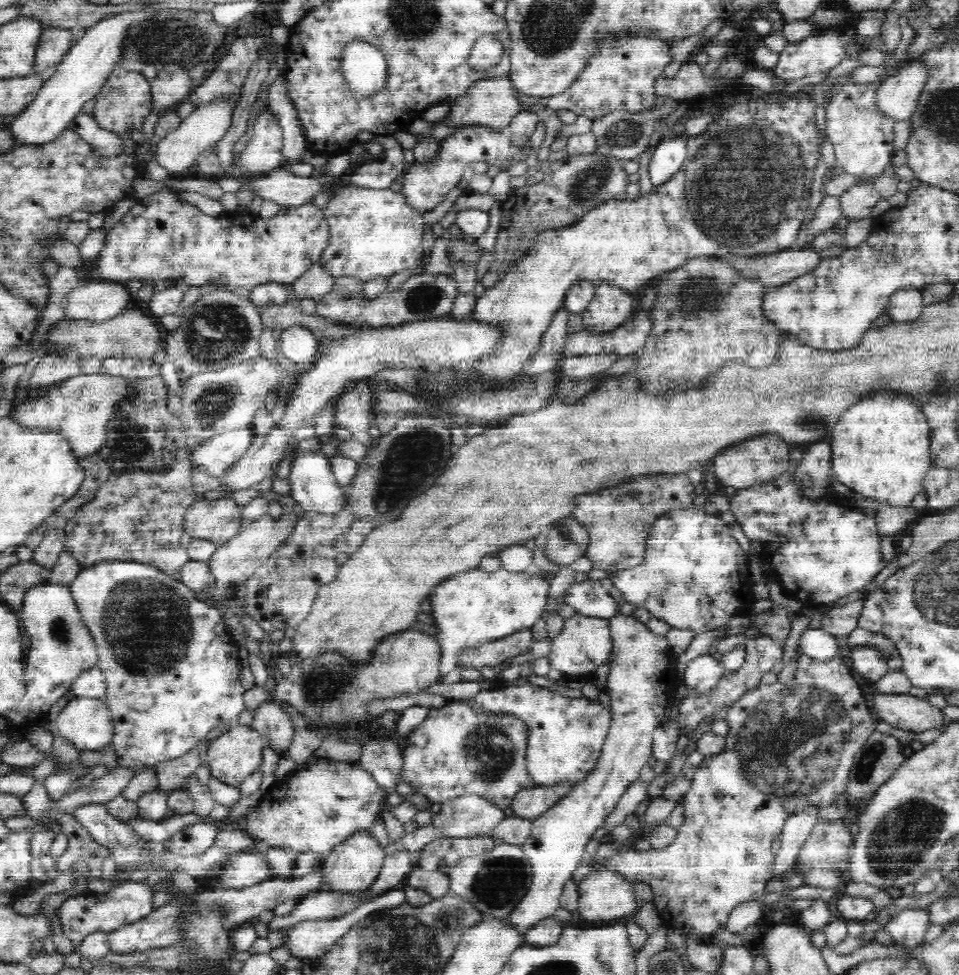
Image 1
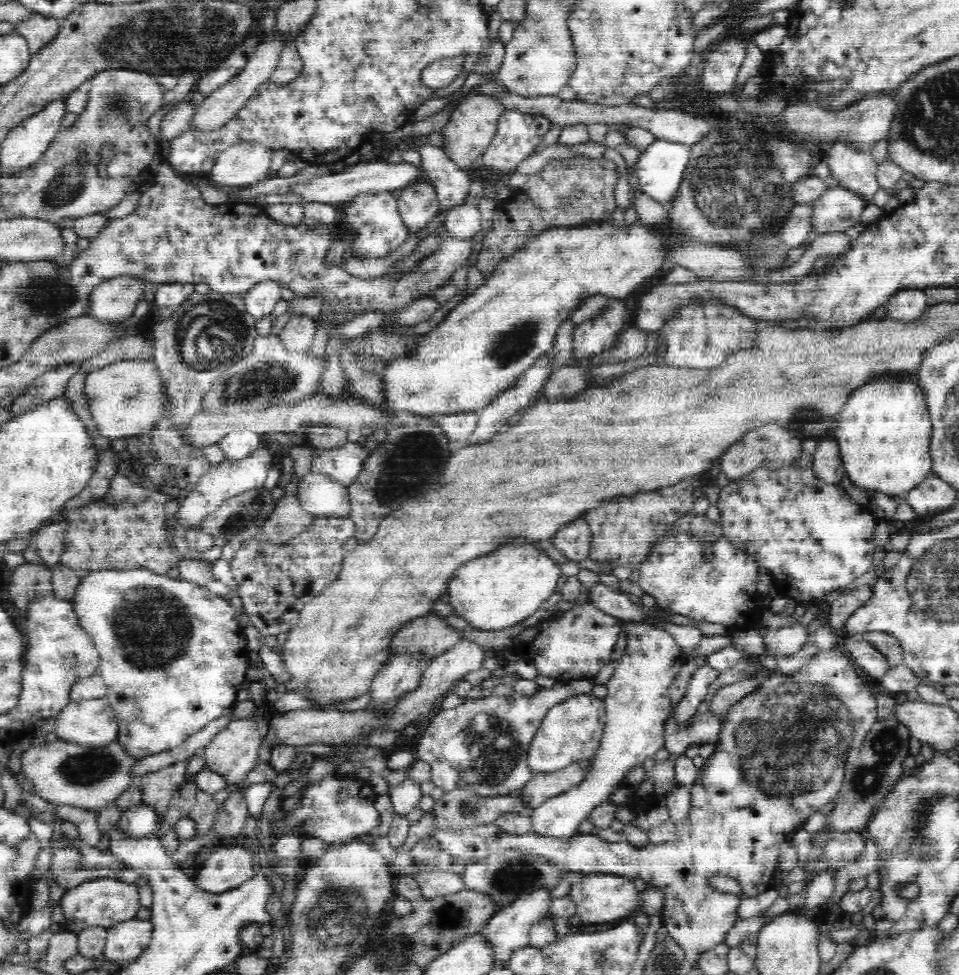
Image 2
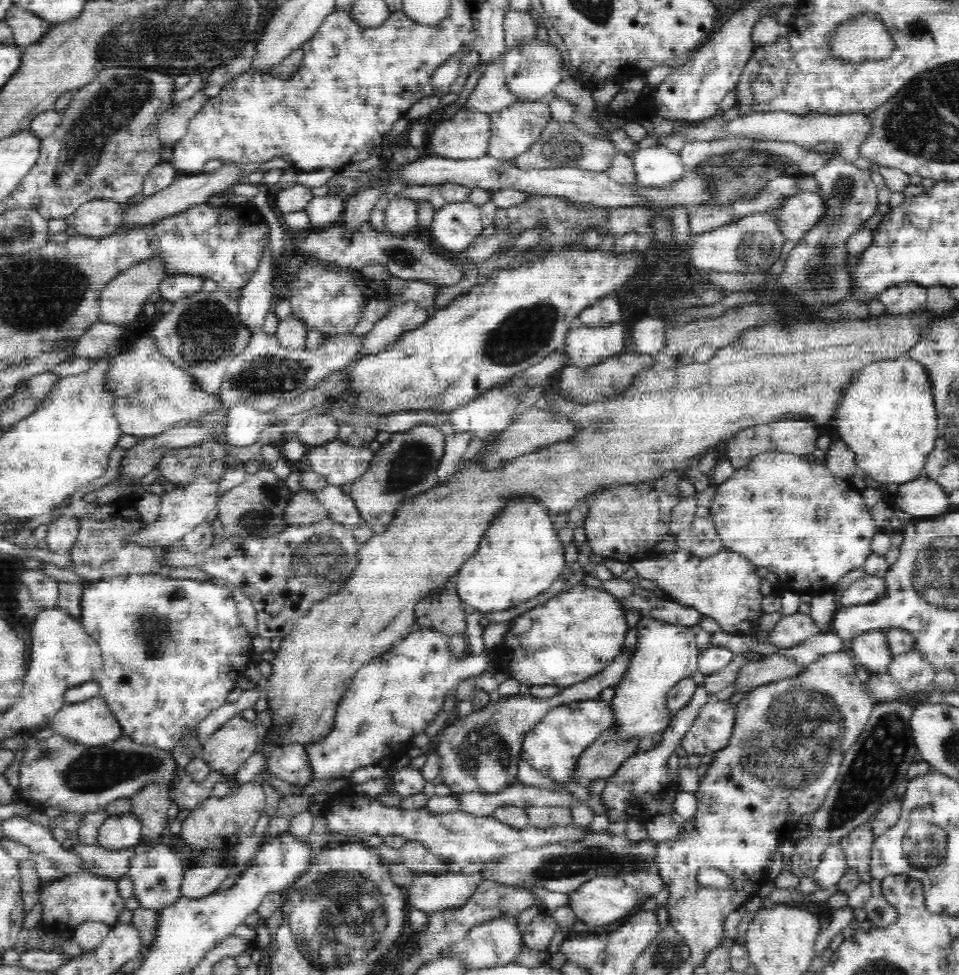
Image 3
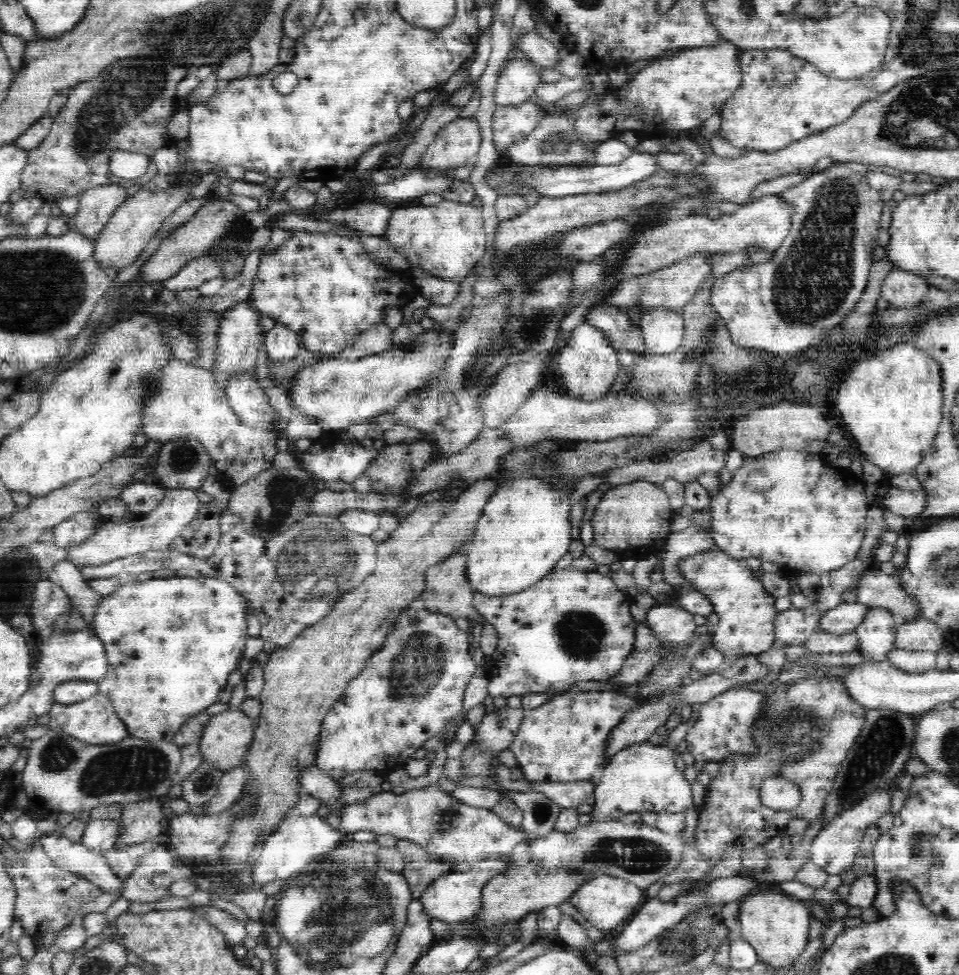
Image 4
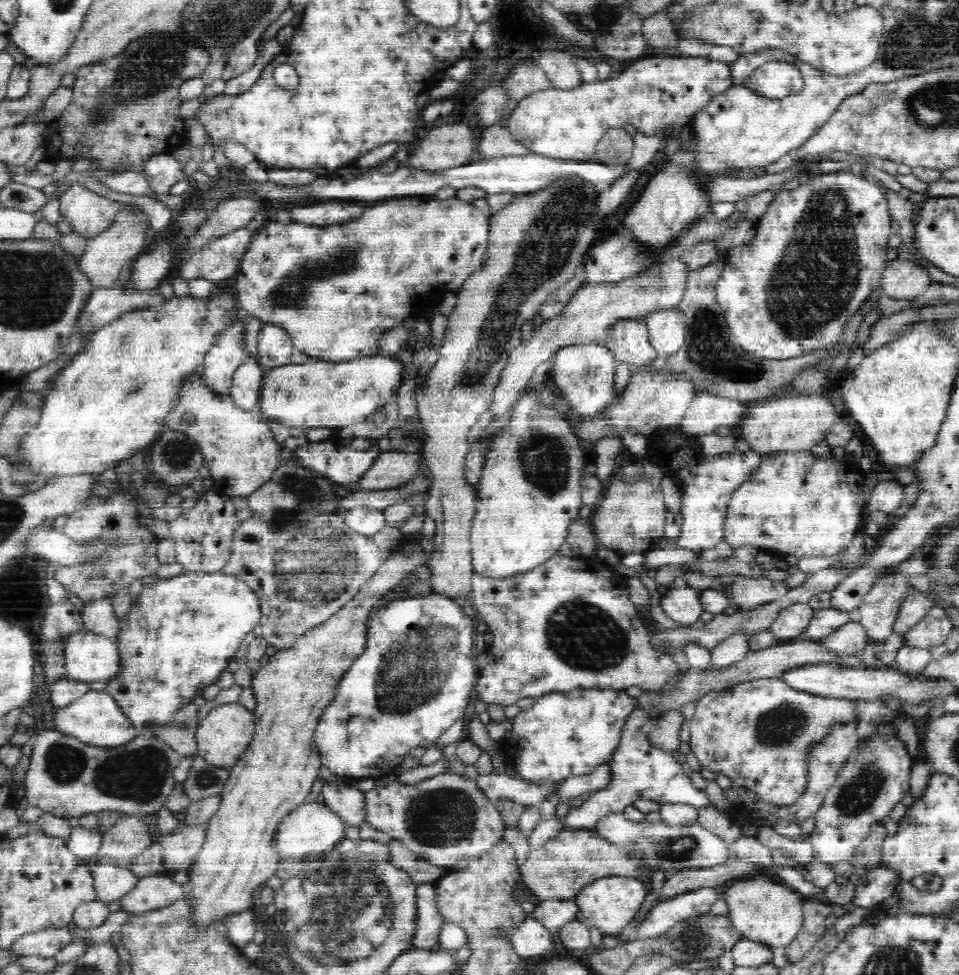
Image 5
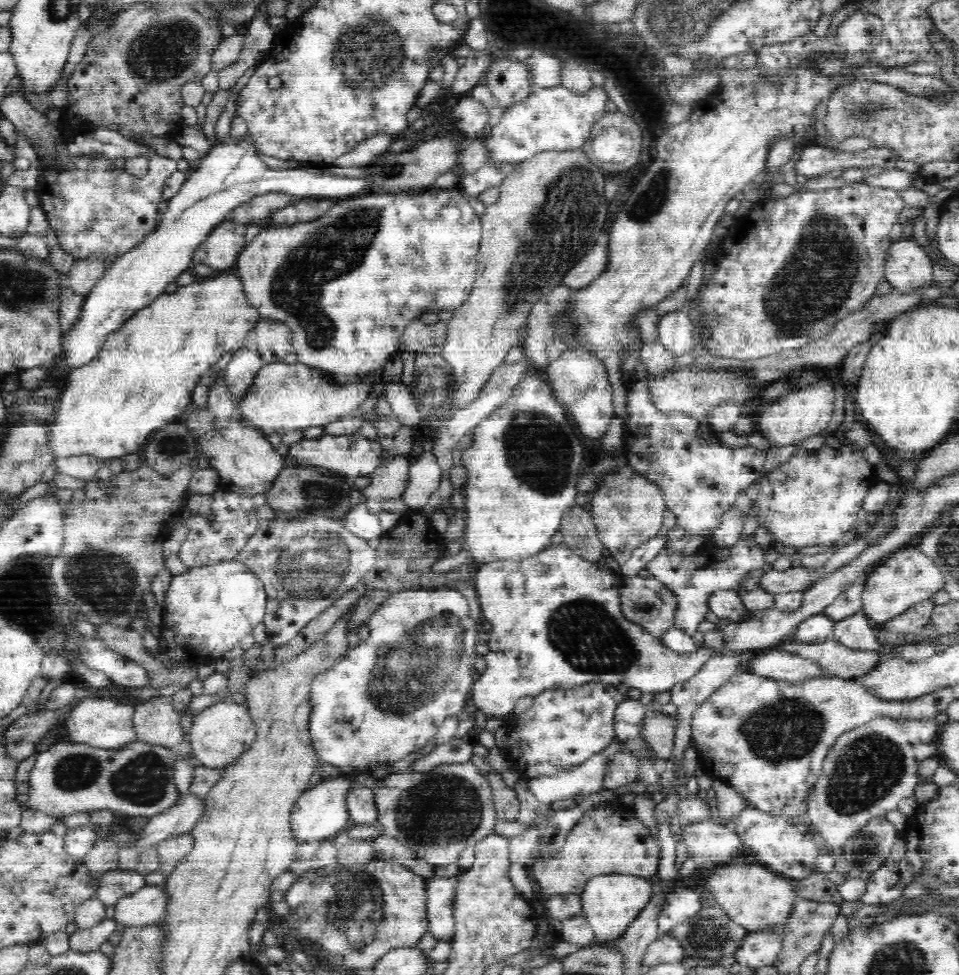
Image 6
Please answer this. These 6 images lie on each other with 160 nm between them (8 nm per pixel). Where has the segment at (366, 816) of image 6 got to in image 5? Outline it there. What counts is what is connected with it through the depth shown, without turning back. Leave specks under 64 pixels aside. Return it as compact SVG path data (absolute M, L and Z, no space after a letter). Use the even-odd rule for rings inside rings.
M331 786L323 787L323 802L336 813L349 826L360 826L367 822L365 793L358 786Z

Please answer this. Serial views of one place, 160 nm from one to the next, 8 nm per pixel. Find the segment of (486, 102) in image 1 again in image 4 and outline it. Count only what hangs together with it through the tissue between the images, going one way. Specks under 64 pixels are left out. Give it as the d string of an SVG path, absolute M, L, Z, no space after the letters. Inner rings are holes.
M457 118L434 132L422 150L418 165L426 169L444 170L463 166L478 152L480 131L477 121Z

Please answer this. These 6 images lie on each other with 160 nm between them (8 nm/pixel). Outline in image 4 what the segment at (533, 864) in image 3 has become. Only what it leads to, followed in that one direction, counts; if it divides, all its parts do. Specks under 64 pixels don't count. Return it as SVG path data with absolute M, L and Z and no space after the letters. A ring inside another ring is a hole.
M689 810L686 811L686 815L684 828L680 832L672 834L660 830L656 825L650 826L644 822L624 824L622 820L616 818L590 822L587 825L579 824L576 830L569 833L552 831L545 837L533 841L531 846L532 859L539 860L550 868L556 864L575 864L575 866L581 866L582 870L588 870L588 872L595 873L597 870L600 875L607 874L624 878L646 890L654 882L666 878L680 864L682 854L688 848L694 848L699 855L706 856L706 854L701 854L697 848L699 842L697 842L696 831L699 815L689 812Z

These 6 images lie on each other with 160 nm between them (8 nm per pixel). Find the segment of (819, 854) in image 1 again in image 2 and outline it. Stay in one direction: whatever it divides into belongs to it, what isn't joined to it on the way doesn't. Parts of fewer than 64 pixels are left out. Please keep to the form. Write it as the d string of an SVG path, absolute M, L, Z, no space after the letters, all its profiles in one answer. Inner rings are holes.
M848 831L822 835L819 832L812 841L825 844L825 865L832 868L842 868L846 865L857 864L857 860L868 848L865 831Z

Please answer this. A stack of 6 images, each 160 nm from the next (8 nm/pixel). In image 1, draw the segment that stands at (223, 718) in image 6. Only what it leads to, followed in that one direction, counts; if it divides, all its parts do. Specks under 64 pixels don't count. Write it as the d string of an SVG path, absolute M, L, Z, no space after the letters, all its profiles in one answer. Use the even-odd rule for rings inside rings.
M234 724L208 744L206 763L210 767L211 776L238 787L245 778L258 771L265 746L266 739L254 727Z

